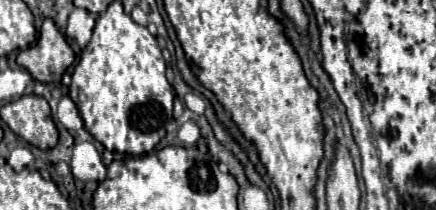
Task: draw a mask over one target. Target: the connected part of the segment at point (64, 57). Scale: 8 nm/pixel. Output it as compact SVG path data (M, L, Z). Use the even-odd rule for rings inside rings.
M52 18L44 20L36 48L18 54L18 64L42 84L58 82L72 62L74 50Z

